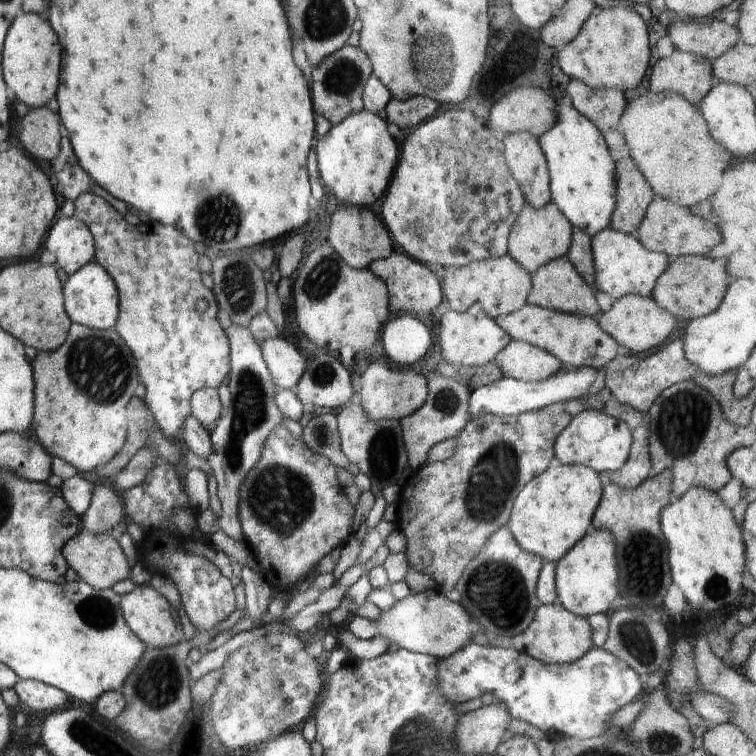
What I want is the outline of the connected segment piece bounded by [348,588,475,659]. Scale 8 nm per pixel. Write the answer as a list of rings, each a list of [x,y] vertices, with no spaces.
[[[437,588],[420,593],[411,593],[406,599],[397,601],[390,610],[380,612],[376,620],[354,615],[348,629],[358,639],[384,638],[392,648],[431,655],[442,659],[462,649],[469,642],[475,626],[459,603],[448,600]]]

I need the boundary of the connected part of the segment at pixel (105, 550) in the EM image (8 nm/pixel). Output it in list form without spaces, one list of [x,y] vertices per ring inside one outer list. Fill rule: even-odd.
[[[80,530],[79,534],[68,540],[63,547],[66,563],[78,573],[81,579],[95,589],[109,589],[115,583],[125,580],[130,574],[126,556],[118,542],[108,533],[92,535]]]

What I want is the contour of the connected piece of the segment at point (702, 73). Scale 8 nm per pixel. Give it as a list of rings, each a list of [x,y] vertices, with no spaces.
[[[675,51],[670,58],[660,58],[653,65],[650,74],[653,93],[671,89],[682,94],[688,103],[699,106],[713,88],[713,66],[705,57]]]

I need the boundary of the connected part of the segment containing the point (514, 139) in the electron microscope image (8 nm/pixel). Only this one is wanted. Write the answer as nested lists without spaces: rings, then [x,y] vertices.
[[[528,132],[501,136],[505,164],[520,186],[524,201],[540,209],[551,202],[549,171],[538,138]]]

